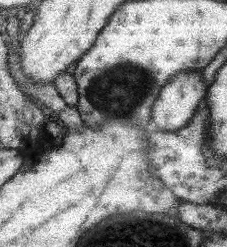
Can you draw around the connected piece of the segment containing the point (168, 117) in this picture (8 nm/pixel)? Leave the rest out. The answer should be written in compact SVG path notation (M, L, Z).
M203 70L184 71L163 88L156 103L153 127L160 132L178 132L191 124L200 104L209 95Z

